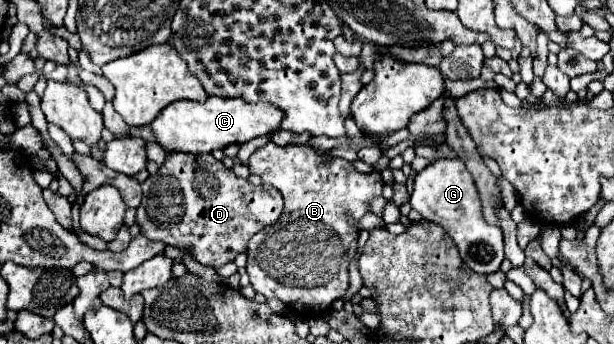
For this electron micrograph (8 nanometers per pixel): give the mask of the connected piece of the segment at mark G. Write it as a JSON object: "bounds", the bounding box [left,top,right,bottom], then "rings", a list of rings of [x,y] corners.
{"bounds":[411,160,503,274],"rings":[[[435,160],[425,170],[415,176],[415,188],[411,194],[411,208],[417,210],[425,220],[441,226],[459,248],[463,262],[477,274],[497,272],[503,262],[503,234],[501,228],[489,226],[483,218],[483,206],[467,170],[465,162],[455,160]]]}

